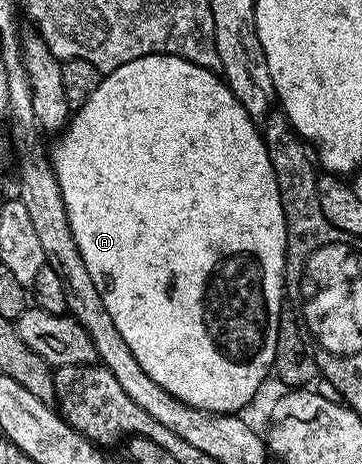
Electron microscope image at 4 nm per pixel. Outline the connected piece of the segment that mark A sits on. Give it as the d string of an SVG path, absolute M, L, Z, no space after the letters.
M153 54L132 60L128 64L120 64L120 68L109 71L103 77L102 83L88 96L88 100L83 106L77 107L70 115L70 121L66 123L64 129L57 135L58 143L49 151L48 159L50 167L54 170L54 176L60 186L64 208L68 224L72 230L72 236L76 242L76 248L80 250L80 256L84 260L85 267L88 268L88 276L92 276L92 284L96 284L96 292L100 292L100 300L104 300L104 308L108 308L108 316L112 316L112 321L116 323L116 332L124 336L124 344L128 344L132 356L136 356L136 364L164 388L176 400L188 404L192 408L207 410L210 414L238 414L253 400L258 394L258 389L274 368L274 357L276 356L276 336L278 335L278 318L284 309L284 279L286 276L286 217L284 208L280 200L280 188L276 184L276 172L272 172L272 160L268 160L268 148L266 141L262 138L262 131L259 123L244 112L244 104L232 96L232 92L226 87L225 81L215 71L208 68L200 68L183 58L168 56L167 54Z

